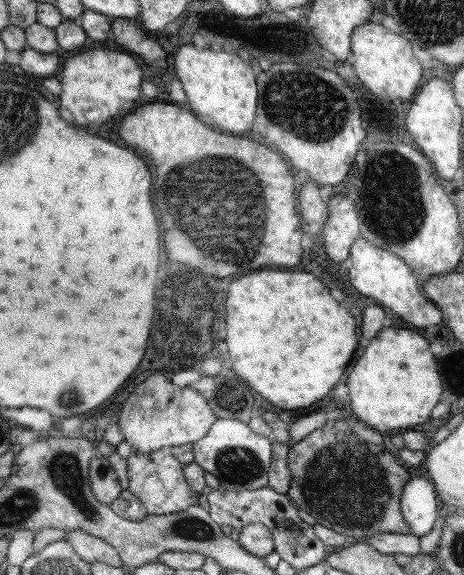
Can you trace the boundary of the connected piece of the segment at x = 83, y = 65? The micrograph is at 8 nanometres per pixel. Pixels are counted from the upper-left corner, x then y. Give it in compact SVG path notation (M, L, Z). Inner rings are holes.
M94 48L85 52L78 52L68 58L62 67L62 95L60 105L70 111L74 121L80 125L88 123L104 123L110 117L118 115L122 107L130 107L140 97L140 83L142 83L142 69L138 63L124 55L124 51L107 48Z

